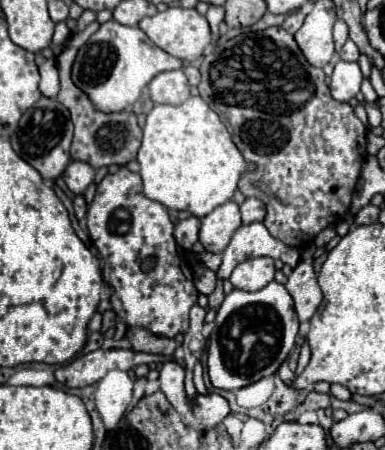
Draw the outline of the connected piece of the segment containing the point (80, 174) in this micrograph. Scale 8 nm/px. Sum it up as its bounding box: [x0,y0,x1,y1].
[63,160,95,194]

